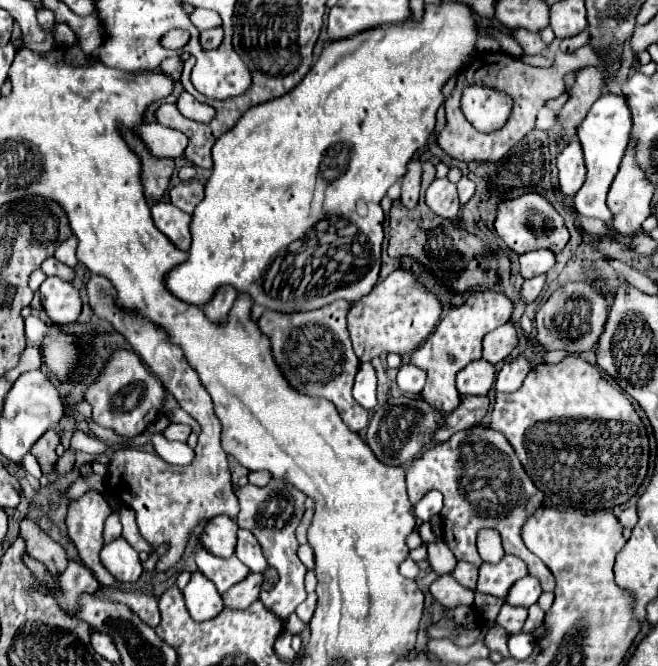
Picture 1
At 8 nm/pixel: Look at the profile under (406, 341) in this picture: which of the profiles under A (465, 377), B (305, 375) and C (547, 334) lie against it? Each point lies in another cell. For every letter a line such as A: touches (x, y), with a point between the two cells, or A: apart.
A: apart
B: touches (349, 336)
C: apart

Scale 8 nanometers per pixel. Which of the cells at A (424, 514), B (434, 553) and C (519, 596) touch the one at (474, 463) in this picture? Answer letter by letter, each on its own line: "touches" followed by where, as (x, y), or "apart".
A: touches (437, 491)
B: touches (449, 548)
C: touches (537, 579)

